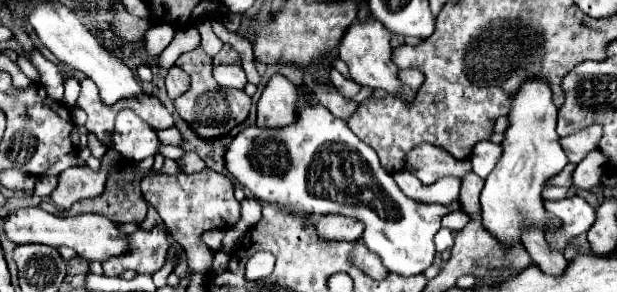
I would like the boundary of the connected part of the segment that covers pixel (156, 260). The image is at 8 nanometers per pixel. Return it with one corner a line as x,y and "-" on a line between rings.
138,230
128,236
130,250
124,256
106,260
104,274
120,276
124,270
134,270
138,274
154,274
164,266
166,250
168,250
168,234
164,230

